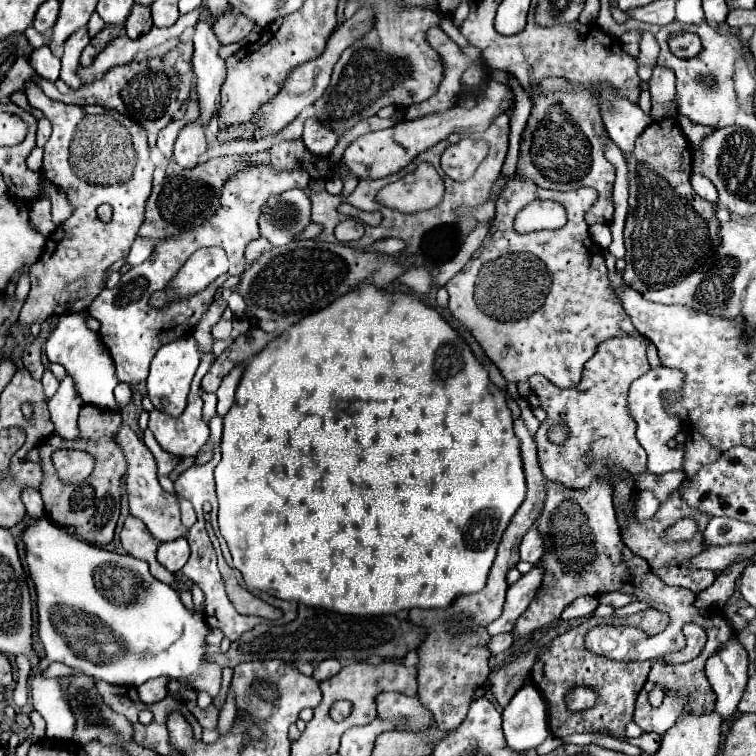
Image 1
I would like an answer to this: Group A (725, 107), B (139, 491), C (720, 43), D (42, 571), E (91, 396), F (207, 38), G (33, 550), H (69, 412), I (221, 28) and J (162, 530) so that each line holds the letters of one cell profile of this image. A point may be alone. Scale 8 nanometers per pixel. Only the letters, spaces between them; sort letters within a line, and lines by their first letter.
A C
B J
D G
E
F
H
I

